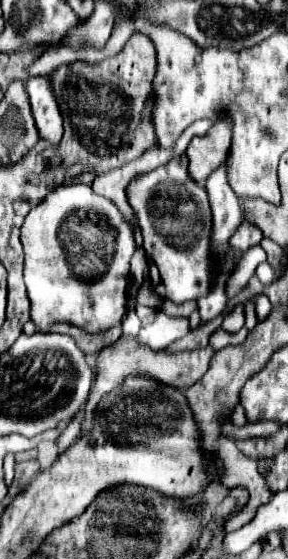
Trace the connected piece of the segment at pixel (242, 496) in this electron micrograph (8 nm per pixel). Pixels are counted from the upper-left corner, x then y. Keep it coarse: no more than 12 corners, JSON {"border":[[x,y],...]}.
{"border":[[244,486],[230,490],[230,496],[236,498],[234,512],[240,512],[246,506],[248,490]]}

